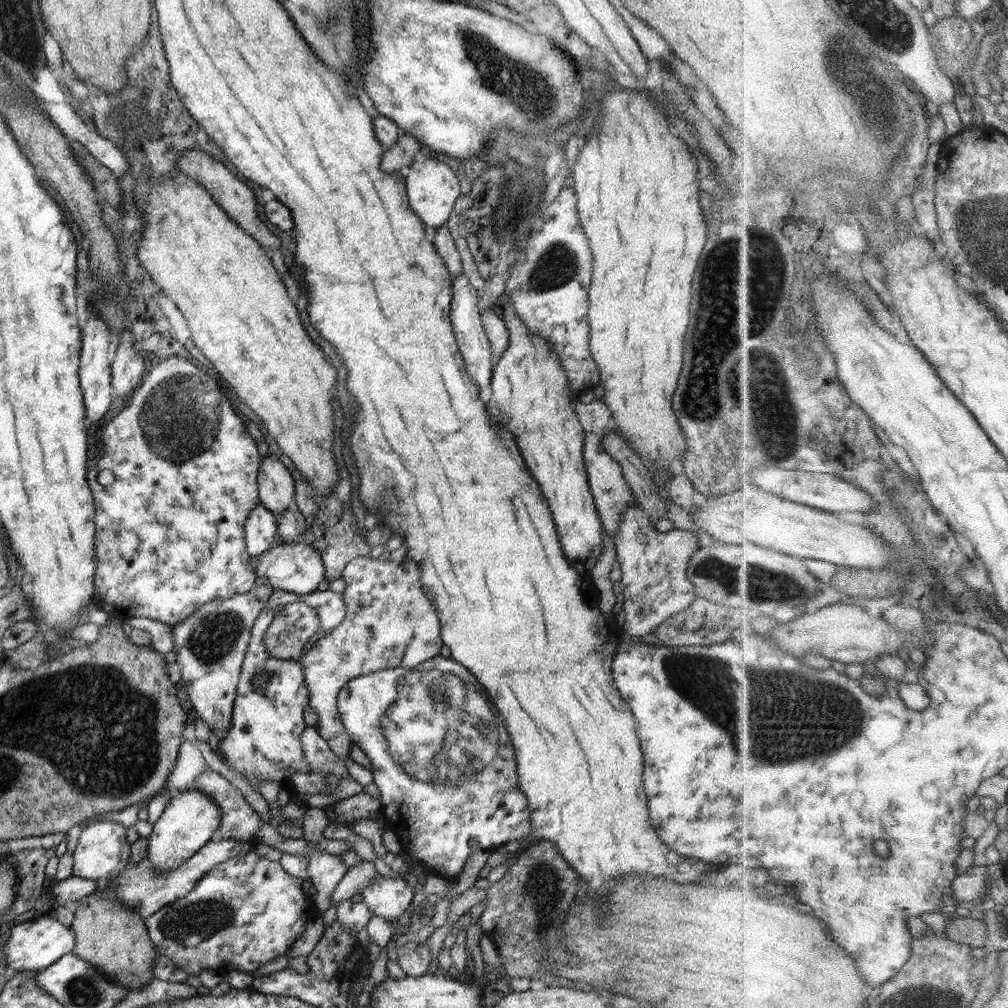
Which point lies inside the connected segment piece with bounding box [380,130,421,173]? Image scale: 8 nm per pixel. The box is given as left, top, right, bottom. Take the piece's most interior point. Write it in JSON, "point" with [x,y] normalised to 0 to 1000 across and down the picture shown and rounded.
{"point":[391,157]}

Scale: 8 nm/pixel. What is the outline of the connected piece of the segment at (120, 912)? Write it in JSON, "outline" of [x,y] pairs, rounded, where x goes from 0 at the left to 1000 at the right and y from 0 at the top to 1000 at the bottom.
{"outline":[[[101,873],[91,887],[76,895],[73,912],[69,917],[74,929],[73,946],[89,954],[101,968],[119,976],[127,985],[141,982],[153,969],[153,952],[158,947],[145,923],[144,912],[113,893],[111,887],[101,885],[109,873]]]}

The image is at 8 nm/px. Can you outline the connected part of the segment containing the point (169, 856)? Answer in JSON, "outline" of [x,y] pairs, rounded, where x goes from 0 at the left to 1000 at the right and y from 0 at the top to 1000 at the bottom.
{"outline":[[[194,782],[177,787],[169,793],[159,812],[152,817],[151,827],[146,831],[146,853],[155,864],[163,866],[180,860],[187,851],[209,834],[211,827],[217,823],[218,813],[220,813],[218,801],[204,787]]]}

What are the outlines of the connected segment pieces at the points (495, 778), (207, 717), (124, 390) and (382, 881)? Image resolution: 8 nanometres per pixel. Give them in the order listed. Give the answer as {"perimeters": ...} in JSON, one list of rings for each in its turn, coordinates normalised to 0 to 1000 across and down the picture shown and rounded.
{"perimeters":[[[[436,650],[413,661],[413,664],[405,663],[400,666],[392,666],[385,663],[385,665],[367,667],[367,669],[346,674],[341,679],[334,690],[334,701],[345,729],[349,731],[351,738],[365,750],[369,758],[370,776],[377,784],[378,813],[386,816],[385,821],[390,822],[397,830],[398,837],[400,837],[398,846],[412,852],[420,861],[429,863],[431,866],[449,874],[458,865],[458,861],[461,860],[464,851],[466,851],[468,839],[472,839],[476,843],[487,843],[490,840],[499,842],[502,836],[514,834],[516,841],[520,841],[533,835],[530,831],[526,831],[526,824],[528,824],[527,806],[522,789],[516,783],[514,776],[511,744],[507,732],[490,700],[486,697],[484,688],[481,688],[480,681],[464,663],[460,663],[446,652],[441,653]]],[[[257,577],[246,588],[200,601],[180,619],[171,620],[172,646],[179,660],[178,680],[185,686],[196,711],[208,722],[224,728],[230,721],[232,694],[239,663],[245,647],[250,621],[258,607],[266,600],[270,583]]],[[[123,327],[115,347],[115,353],[110,365],[110,381],[113,392],[125,395],[136,389],[144,379],[146,369],[139,359],[139,352],[135,351],[135,341],[132,341],[133,331]]],[[[375,867],[359,882],[358,888],[368,907],[389,913],[410,899],[409,890],[412,885],[402,871],[382,871]]]]}

